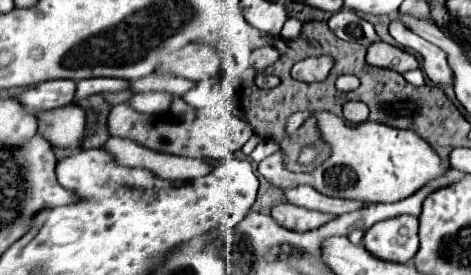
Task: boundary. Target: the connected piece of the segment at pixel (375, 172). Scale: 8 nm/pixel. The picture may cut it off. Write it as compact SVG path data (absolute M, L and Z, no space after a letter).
M319 111L317 125L327 143L331 145L331 157L311 173L293 173L285 169L283 155L273 153L259 163L259 173L281 189L297 185L311 185L323 195L357 199L365 203L393 203L417 193L425 183L445 175L449 163L441 161L435 149L411 129L395 129L377 121L363 121L355 129L345 127L345 121L333 113Z

